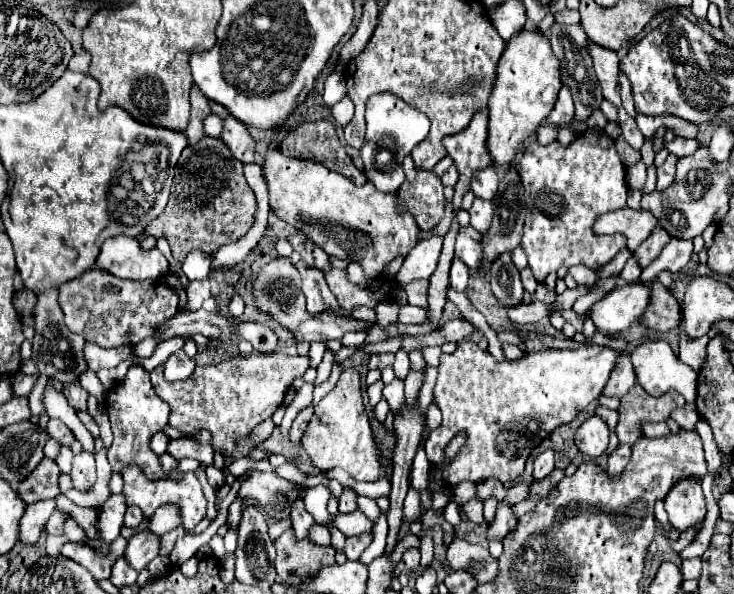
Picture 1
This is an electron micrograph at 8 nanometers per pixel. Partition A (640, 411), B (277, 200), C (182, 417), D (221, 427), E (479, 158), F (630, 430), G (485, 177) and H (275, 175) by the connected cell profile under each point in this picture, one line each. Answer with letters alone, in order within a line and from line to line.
A F
B H
C D
E
G

